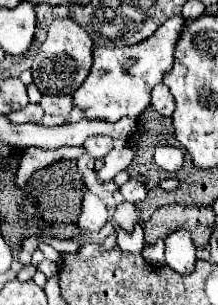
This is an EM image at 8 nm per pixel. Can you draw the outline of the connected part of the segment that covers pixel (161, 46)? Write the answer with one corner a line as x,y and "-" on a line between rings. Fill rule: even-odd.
169,18
157,32
141,44
127,48
95,48
93,66
87,80
73,94
73,106
81,108
87,120
117,122
121,118
139,118
151,102
151,90
163,80
163,72
173,66
173,48
181,34
185,18

